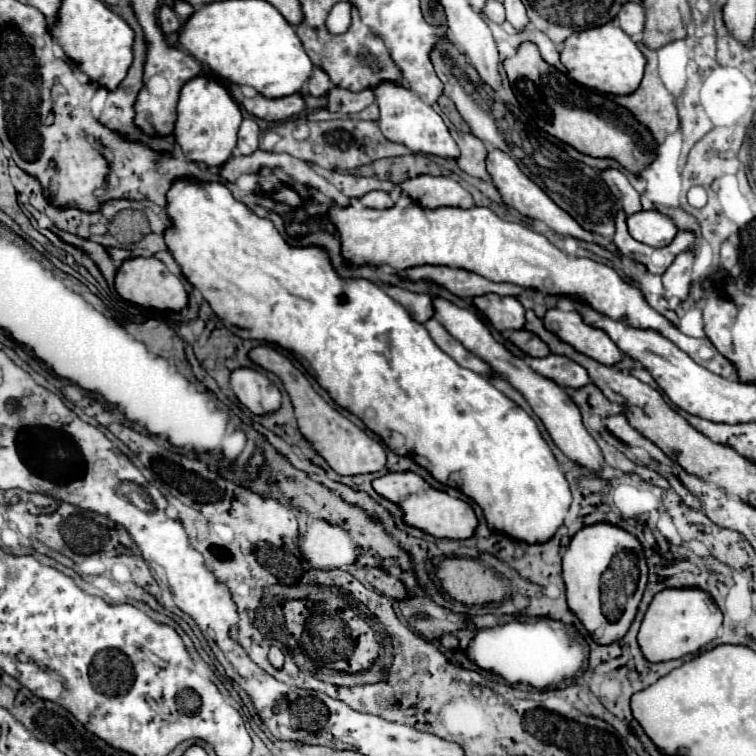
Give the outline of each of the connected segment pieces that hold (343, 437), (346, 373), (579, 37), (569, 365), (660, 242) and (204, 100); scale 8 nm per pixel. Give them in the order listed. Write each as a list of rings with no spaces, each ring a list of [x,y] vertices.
[[[256,346],[250,350],[248,358],[282,380],[282,384],[294,404],[294,412],[296,412],[296,420],[298,420],[298,428],[300,428],[302,436],[312,444],[312,448],[328,462],[328,466],[334,472],[338,472],[340,476],[354,476],[354,474],[366,474],[366,472],[380,472],[386,466],[386,452],[384,452],[382,444],[372,440],[356,424],[352,424],[348,418],[344,418],[328,402],[324,402],[322,396],[318,396],[312,390],[308,380],[292,366],[292,362],[286,356],[282,356],[276,348]]]
[[[178,180],[168,190],[168,208],[166,208],[166,212],[172,218],[172,226],[166,230],[166,244],[168,244],[168,250],[174,256],[174,260],[182,266],[184,278],[202,292],[204,300],[210,304],[210,308],[214,310],[214,314],[218,318],[222,318],[228,326],[243,330],[241,338],[249,340],[256,338],[256,340],[272,342],[272,344],[278,344],[279,348],[291,352],[306,372],[315,378],[318,384],[330,394],[330,398],[338,406],[342,406],[344,410],[358,416],[366,424],[366,428],[372,430],[374,434],[378,434],[386,444],[390,440],[392,430],[404,434],[406,444],[404,444],[404,448],[396,448],[396,454],[410,456],[418,466],[426,468],[432,474],[434,480],[442,480],[448,486],[456,486],[466,496],[470,496],[482,508],[490,530],[502,530],[502,534],[510,534],[510,538],[518,538],[518,542],[548,542],[556,534],[558,526],[562,526],[562,520],[564,520],[564,516],[570,508],[572,494],[570,494],[568,482],[564,478],[564,472],[560,470],[550,446],[542,438],[536,422],[520,406],[516,406],[502,392],[498,392],[488,380],[484,380],[484,376],[480,376],[480,374],[476,374],[468,368],[458,366],[446,352],[442,352],[434,344],[428,330],[422,324],[414,322],[406,314],[406,310],[402,310],[402,306],[398,302],[394,302],[380,286],[376,286],[370,280],[362,280],[362,278],[360,280],[340,278],[334,272],[334,268],[330,266],[330,260],[328,260],[326,252],[320,250],[320,248],[292,248],[286,240],[282,240],[282,236],[278,234],[278,230],[274,228],[274,224],[270,220],[258,218],[242,202],[234,200],[234,196],[230,194],[230,190],[224,184]]]
[[[608,22],[598,28],[582,30],[566,38],[562,50],[560,50],[560,62],[566,66],[568,74],[598,92],[608,92],[608,94],[632,94],[642,76],[644,76],[644,66],[646,58],[638,50],[638,46],[630,40],[626,32],[616,22]]]
[[[550,354],[546,358],[526,358],[529,366],[540,376],[556,382],[562,388],[582,388],[590,382],[586,370],[566,356]]]
[[[656,210],[636,212],[636,214],[626,218],[626,224],[628,224],[630,236],[634,240],[648,244],[648,246],[654,246],[654,248],[656,246],[668,246],[678,232],[674,222]]]
[[[198,76],[186,82],[184,88],[180,90],[174,138],[184,158],[190,158],[190,162],[206,164],[210,168],[226,164],[236,146],[236,132],[240,128],[240,122],[242,122],[240,106],[232,100],[228,90],[218,82]]]

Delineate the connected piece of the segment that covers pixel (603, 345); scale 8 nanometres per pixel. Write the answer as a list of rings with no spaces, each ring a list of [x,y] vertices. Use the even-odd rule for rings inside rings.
[[[550,308],[544,316],[544,326],[552,334],[556,334],[562,342],[574,346],[574,350],[594,358],[600,364],[612,366],[620,362],[622,352],[618,346],[608,338],[606,332],[598,328],[590,328],[582,322],[582,316],[578,312],[562,312],[558,308]]]

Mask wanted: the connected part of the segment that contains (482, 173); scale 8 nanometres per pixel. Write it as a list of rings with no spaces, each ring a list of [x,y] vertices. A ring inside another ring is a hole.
[[[450,126],[450,134],[460,148],[460,156],[456,158],[458,168],[462,168],[466,174],[470,174],[474,178],[490,180],[490,176],[486,172],[486,146],[476,136],[458,132],[454,126]]]

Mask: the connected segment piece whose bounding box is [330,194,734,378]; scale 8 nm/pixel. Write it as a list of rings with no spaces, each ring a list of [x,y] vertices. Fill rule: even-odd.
[[[402,194],[398,202],[386,210],[374,210],[360,204],[350,204],[346,208],[332,204],[330,224],[334,226],[334,234],[340,240],[342,258],[350,266],[390,266],[396,272],[402,272],[414,266],[440,264],[470,270],[490,278],[492,282],[510,282],[544,294],[566,294],[570,298],[584,300],[598,312],[614,320],[622,320],[634,328],[654,328],[670,338],[700,366],[722,378],[734,376],[734,366],[718,354],[708,338],[698,340],[682,334],[662,314],[646,304],[638,288],[624,282],[610,266],[590,258],[566,256],[536,230],[524,224],[506,222],[490,208],[474,206],[468,210],[428,210]]]

